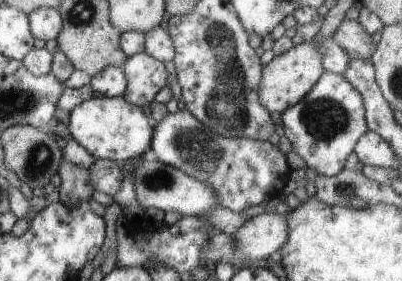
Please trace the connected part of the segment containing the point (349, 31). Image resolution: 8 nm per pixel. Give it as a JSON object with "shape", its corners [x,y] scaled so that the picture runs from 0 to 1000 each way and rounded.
{"shape":[[[858,68],[828,128],[871,210],[905,214],[925,199],[928,135],[886,71]]]}

